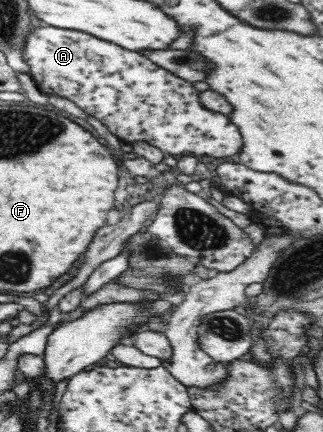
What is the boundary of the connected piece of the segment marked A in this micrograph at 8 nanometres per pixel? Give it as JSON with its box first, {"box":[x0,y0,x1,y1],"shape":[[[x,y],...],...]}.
{"box":[21,26,241,158],"shape":[[[45,26],[33,28],[25,40],[21,55],[23,63],[29,67],[28,74],[43,92],[55,92],[63,98],[70,99],[87,115],[99,118],[122,141],[129,143],[144,140],[166,155],[205,154],[223,158],[237,155],[241,150],[241,133],[227,115],[207,110],[199,103],[200,92],[193,88],[189,81],[157,66],[139,51],[127,50],[77,30]]]}

